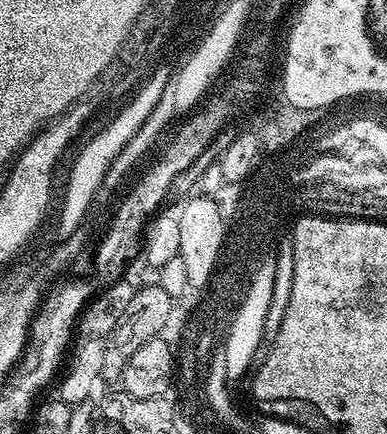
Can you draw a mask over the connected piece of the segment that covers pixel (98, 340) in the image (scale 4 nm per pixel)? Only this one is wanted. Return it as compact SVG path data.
M137 257L125 268L125 272L119 277L113 285L106 287L111 298L111 312L105 314L95 314L86 305L82 314L79 316L78 326L83 330L97 330L95 338L91 336L91 332L74 332L73 335L73 353L77 355L77 360L69 360L67 366L67 375L63 378L63 383L59 386L57 398L71 408L79 405L80 402L86 402L92 396L91 389L98 383L103 376L103 365L105 364L105 348L109 344L111 334L115 331L115 325L119 322L119 318L125 312L125 308L129 308L129 304L133 301L133 296L137 296L137 292L145 285L143 278L149 274L148 266L145 260Z

